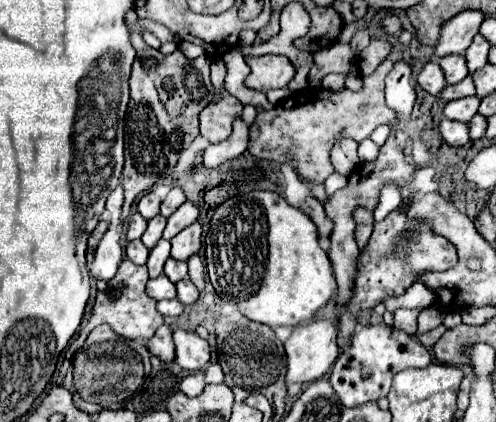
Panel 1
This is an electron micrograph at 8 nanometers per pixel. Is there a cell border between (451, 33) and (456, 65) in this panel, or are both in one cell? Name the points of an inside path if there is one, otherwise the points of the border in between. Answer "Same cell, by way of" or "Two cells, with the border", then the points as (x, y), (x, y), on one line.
Two cells, with the border (438, 59), (439, 57), (449, 56), (450, 54), (465, 55)

